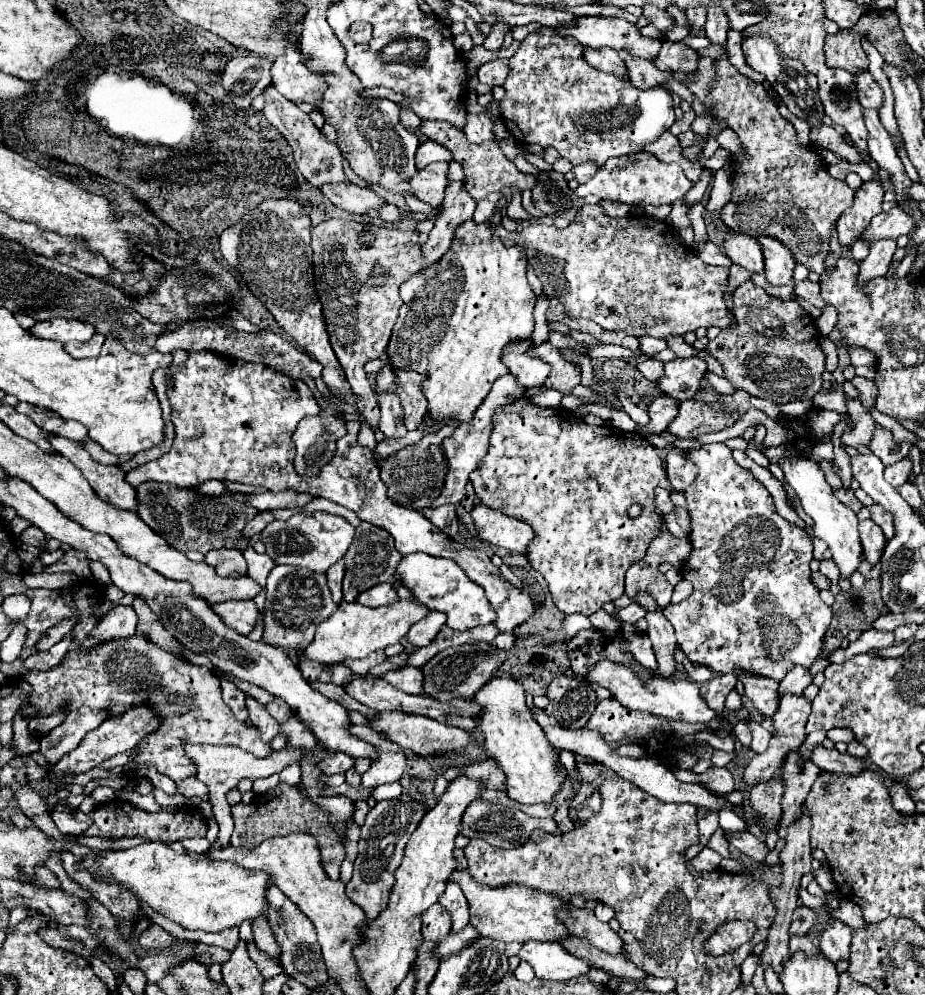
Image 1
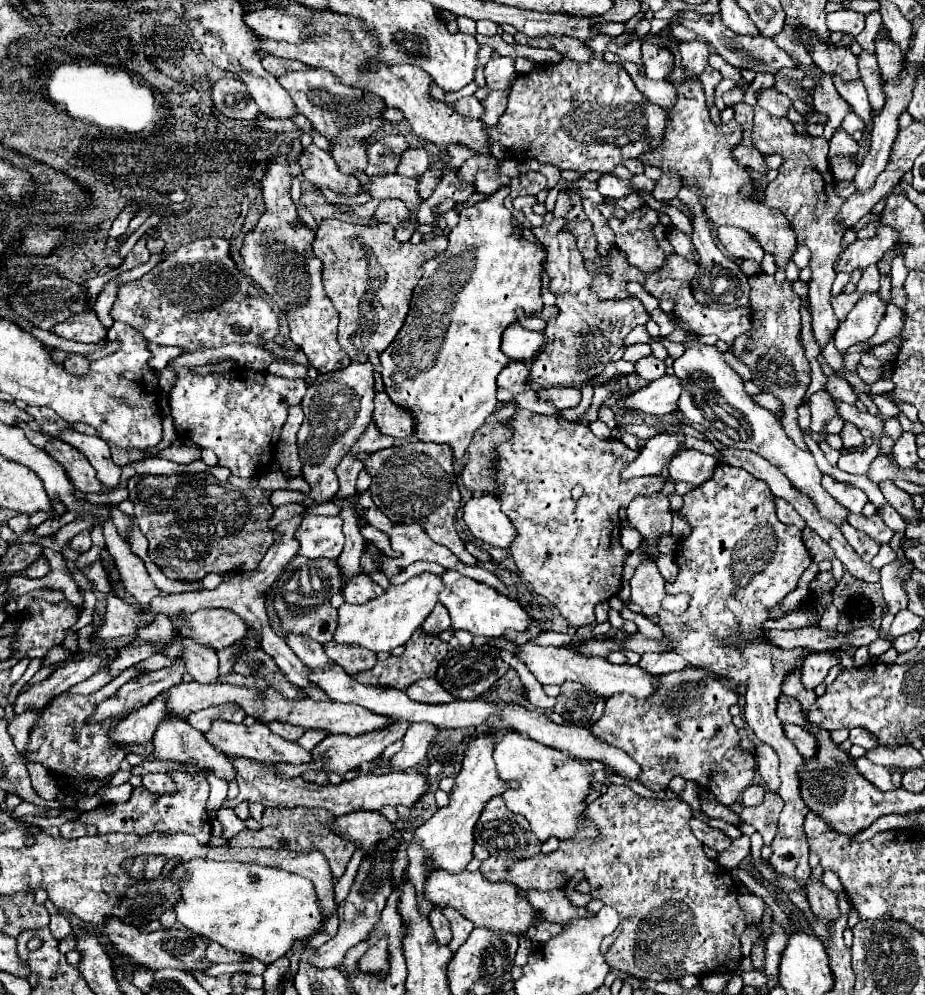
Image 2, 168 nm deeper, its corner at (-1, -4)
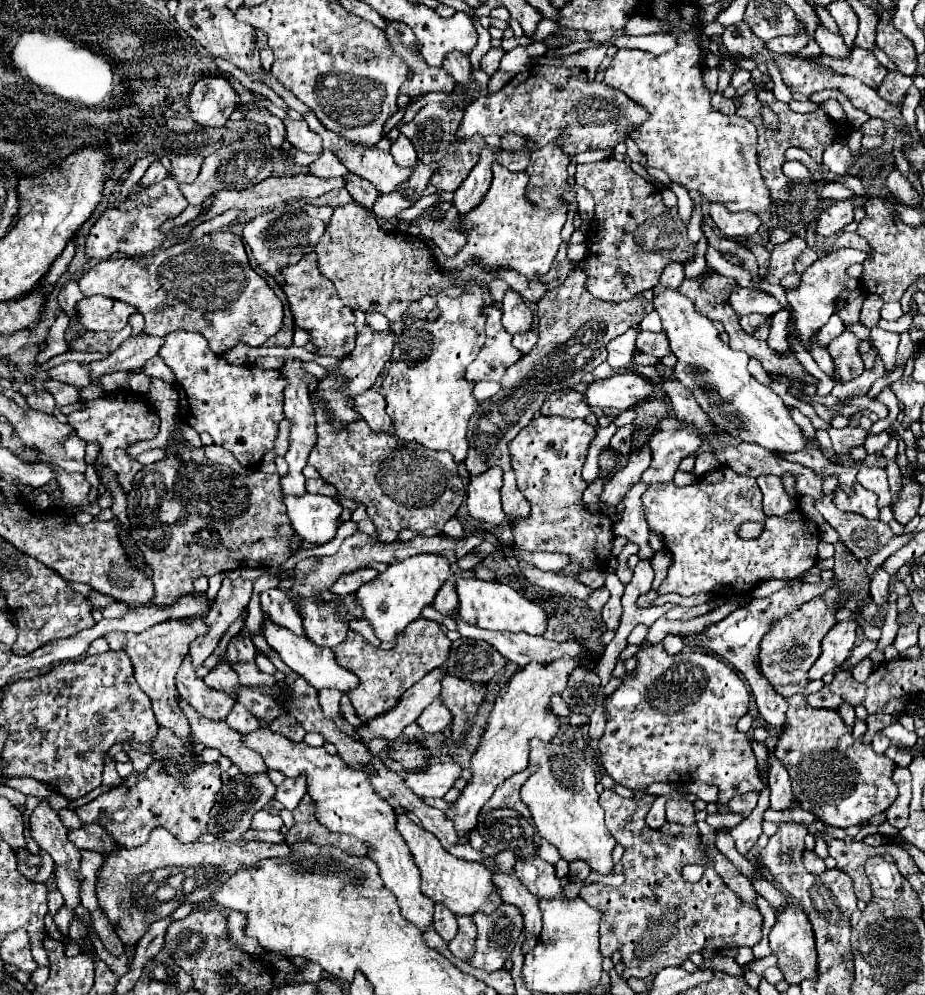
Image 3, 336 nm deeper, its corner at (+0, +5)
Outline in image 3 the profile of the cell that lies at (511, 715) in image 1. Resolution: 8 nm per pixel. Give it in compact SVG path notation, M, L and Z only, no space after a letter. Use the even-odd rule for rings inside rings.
M538 738L530 740L530 766L538 766L538 770L522 784L520 794L532 812L538 834L554 844L564 860L586 860L592 870L610 874L616 840L606 828L604 810L598 804L594 766L574 744L558 740L542 742Z

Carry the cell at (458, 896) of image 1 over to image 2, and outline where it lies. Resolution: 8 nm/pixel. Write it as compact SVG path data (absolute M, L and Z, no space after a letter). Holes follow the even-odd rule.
M443 909L443 911L445 911L445 917L449 919L451 931L453 931L453 939L449 943L449 949L455 953L461 947L461 943L467 941L469 933L473 929L473 923L467 921L467 919L463 919L463 915L459 915L455 909Z

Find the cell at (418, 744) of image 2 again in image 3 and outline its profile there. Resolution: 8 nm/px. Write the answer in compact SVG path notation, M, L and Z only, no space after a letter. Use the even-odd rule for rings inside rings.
M434 700L422 714L420 714L420 718L416 720L418 722L418 726L420 726L420 730L424 732L424 734L438 734L438 732L442 732L450 722L452 722L452 714L450 714L450 710L440 702L440 700Z

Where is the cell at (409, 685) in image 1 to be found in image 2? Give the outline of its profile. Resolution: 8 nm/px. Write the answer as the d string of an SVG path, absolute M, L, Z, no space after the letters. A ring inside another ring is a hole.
M429 677L429 679L421 679L419 683L413 683L407 691L405 691L413 701L419 701L419 703L451 703L451 701L457 701L457 697L453 697L451 693L447 693L439 683L437 679Z

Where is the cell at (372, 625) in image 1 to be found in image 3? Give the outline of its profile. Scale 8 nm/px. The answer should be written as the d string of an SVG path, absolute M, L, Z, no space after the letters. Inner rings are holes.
M418 554L402 562L392 562L384 574L358 588L356 598L358 606L362 606L362 620L372 626L376 638L382 642L392 642L412 620L420 616L426 606L432 604L436 592L450 576L450 562L440 554Z

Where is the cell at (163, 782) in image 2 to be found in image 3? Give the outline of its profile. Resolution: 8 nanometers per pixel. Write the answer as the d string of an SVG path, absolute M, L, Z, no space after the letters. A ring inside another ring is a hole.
M130 750L130 752L128 752L128 756L132 758L132 766L134 766L134 770L136 770L136 772L146 770L146 768L148 768L148 766L154 762L154 758L152 758L150 754L136 752L136 750Z

